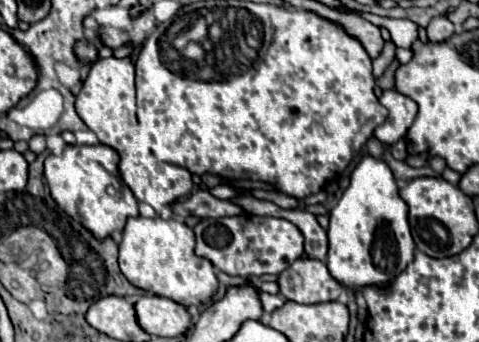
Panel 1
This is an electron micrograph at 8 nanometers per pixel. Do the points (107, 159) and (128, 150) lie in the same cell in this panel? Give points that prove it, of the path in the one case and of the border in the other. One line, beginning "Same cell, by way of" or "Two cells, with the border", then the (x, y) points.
Two cells, with the border (100, 143), (110, 146), (119, 155), (119, 174), (138, 201)

